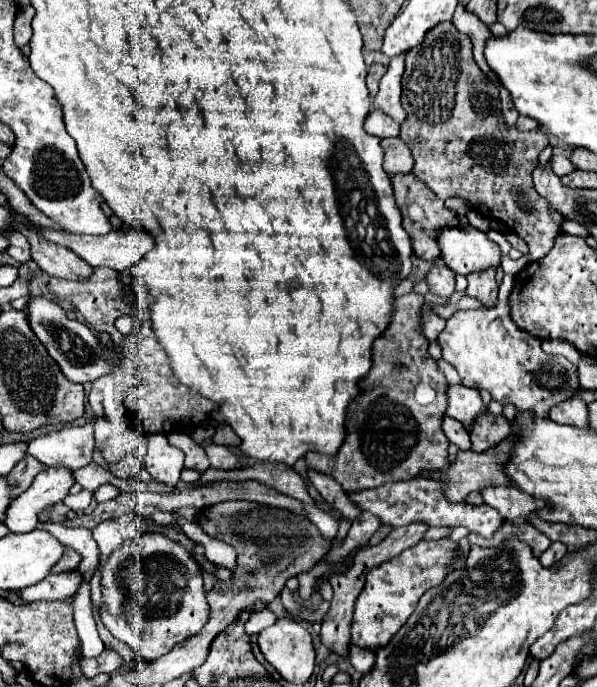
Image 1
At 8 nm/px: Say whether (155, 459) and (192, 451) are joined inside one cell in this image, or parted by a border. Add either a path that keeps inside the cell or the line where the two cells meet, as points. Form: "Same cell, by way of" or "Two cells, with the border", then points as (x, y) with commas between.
Two cells, with the border (166, 434), (168, 442), (172, 446), (175, 446), (176, 448), (182, 450), (182, 452), (184, 453), (185, 467)

